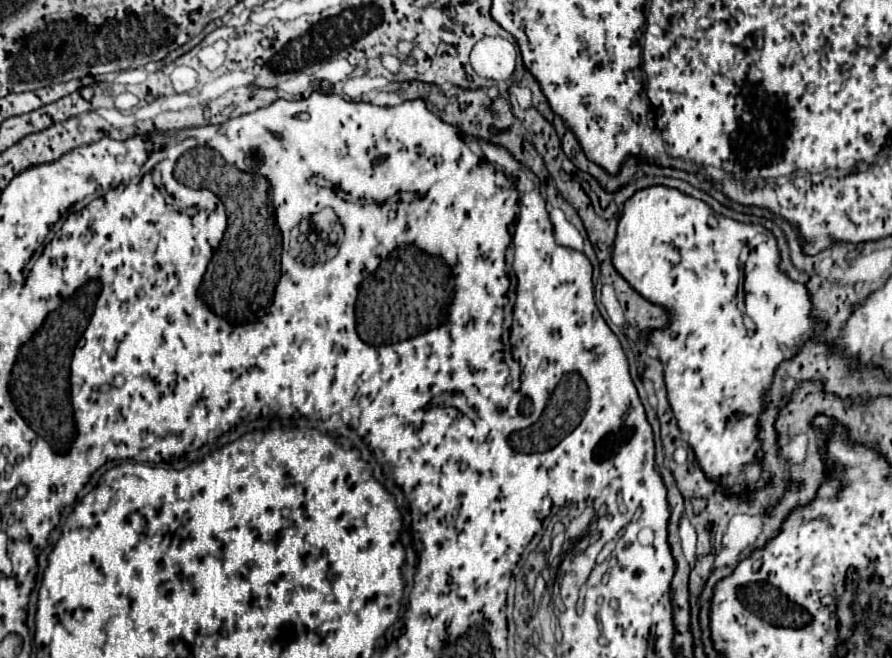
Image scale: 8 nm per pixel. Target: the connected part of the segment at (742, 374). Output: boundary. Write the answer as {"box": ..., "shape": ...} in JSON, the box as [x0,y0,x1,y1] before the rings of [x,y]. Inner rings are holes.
{"box":[613,186,817,494],"shape":[[[665,186],[645,188],[625,202],[613,248],[613,264],[647,300],[659,300],[659,304],[671,308],[671,316],[675,316],[671,328],[651,340],[659,350],[659,360],[665,364],[671,408],[703,472],[711,480],[721,482],[727,494],[743,492],[747,486],[747,466],[757,464],[761,458],[757,418],[763,410],[763,396],[773,382],[773,372],[781,360],[797,352],[817,326],[817,320],[811,316],[807,288],[777,268],[779,250],[775,236],[763,226],[723,218],[705,202]],[[741,282],[745,304],[741,302],[739,306],[737,292]]]}

